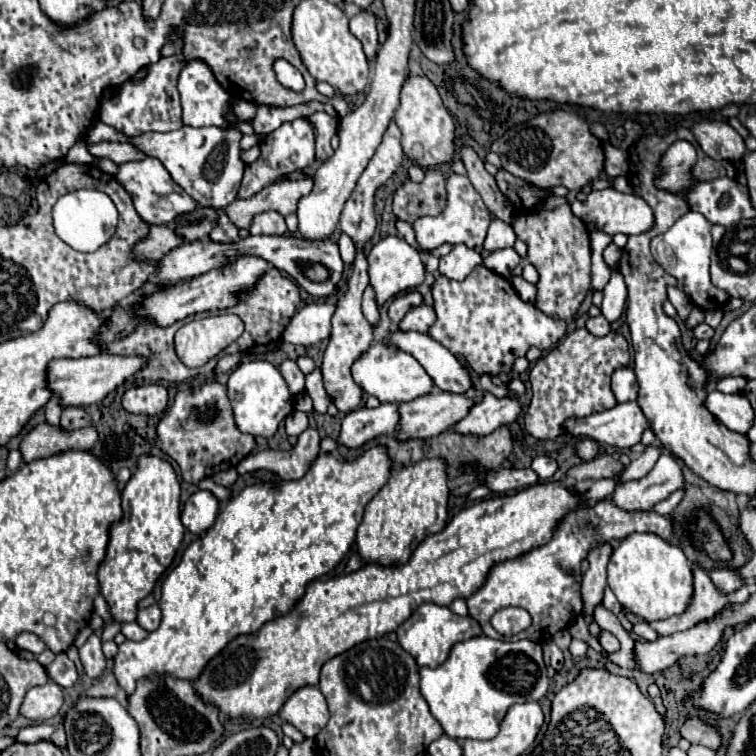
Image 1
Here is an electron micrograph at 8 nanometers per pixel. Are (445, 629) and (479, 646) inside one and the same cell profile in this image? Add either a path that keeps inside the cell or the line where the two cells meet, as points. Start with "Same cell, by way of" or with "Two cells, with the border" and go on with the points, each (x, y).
Two cells, with the border (421, 668), (439, 667), (446, 661), (452, 649), (459, 642), (480, 637), (483, 634)

